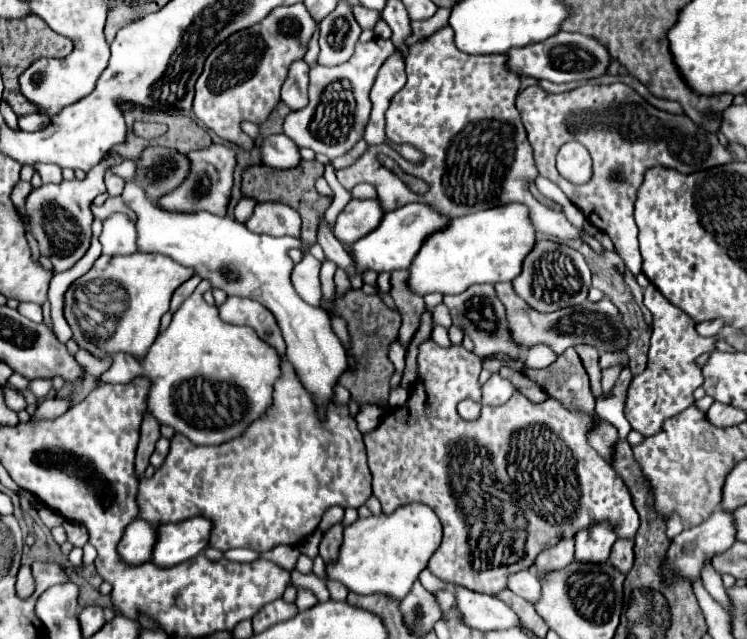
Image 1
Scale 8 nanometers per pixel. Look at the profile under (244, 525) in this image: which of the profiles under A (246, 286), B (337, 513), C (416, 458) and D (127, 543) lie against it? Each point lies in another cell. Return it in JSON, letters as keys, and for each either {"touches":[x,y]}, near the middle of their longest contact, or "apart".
{"A":{"touches":[284,354]},"B":{"touches":[326,509]},"C":{"touches":[367,464]},"D":{"touches":[146,521]}}

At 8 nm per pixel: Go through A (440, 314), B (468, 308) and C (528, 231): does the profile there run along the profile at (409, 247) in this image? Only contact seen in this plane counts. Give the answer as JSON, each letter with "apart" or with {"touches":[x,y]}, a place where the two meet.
{"A":"apart","B":"apart","C":{"touches":[422,243]}}

